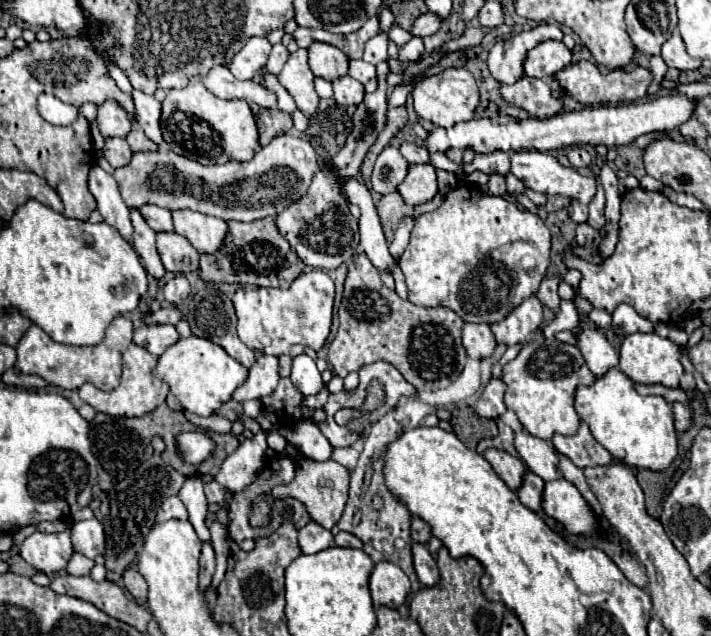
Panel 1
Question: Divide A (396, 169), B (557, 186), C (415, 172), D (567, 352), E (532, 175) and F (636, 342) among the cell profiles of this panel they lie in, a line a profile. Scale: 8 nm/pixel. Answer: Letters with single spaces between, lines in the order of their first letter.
A
B E
C
D
F

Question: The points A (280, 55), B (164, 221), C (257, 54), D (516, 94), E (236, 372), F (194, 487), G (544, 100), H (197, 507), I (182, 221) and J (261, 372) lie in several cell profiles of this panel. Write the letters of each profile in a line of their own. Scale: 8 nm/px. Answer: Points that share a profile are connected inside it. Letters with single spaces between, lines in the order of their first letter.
A
B
C
D G
E
F H
I
J

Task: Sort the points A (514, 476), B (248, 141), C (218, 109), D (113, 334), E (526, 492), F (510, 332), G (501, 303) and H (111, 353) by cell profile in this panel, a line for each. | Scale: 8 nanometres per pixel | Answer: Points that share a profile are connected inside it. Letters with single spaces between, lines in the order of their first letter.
A
B C
D H
E
F
G

